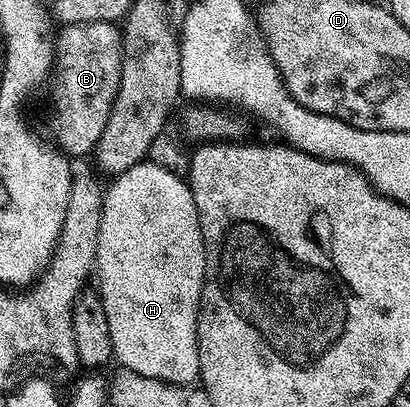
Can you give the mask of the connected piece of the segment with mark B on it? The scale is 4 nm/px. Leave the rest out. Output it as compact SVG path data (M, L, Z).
M113 22L66 24L59 30L61 32L54 36L50 67L52 101L48 104L48 128L61 153L84 158L87 152L88 155L95 153L118 94L122 32Z

